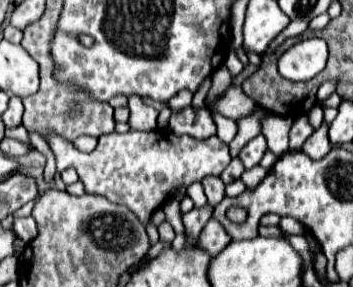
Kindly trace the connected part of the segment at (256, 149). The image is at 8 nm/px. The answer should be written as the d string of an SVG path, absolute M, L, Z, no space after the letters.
M261 134L247 142L247 144L243 146L241 154L239 154L239 158L241 158L241 162L243 162L245 170L249 170L249 168L257 166L257 164L259 164L259 160L263 158L265 150L267 150L267 142L265 142L265 138L263 138Z

